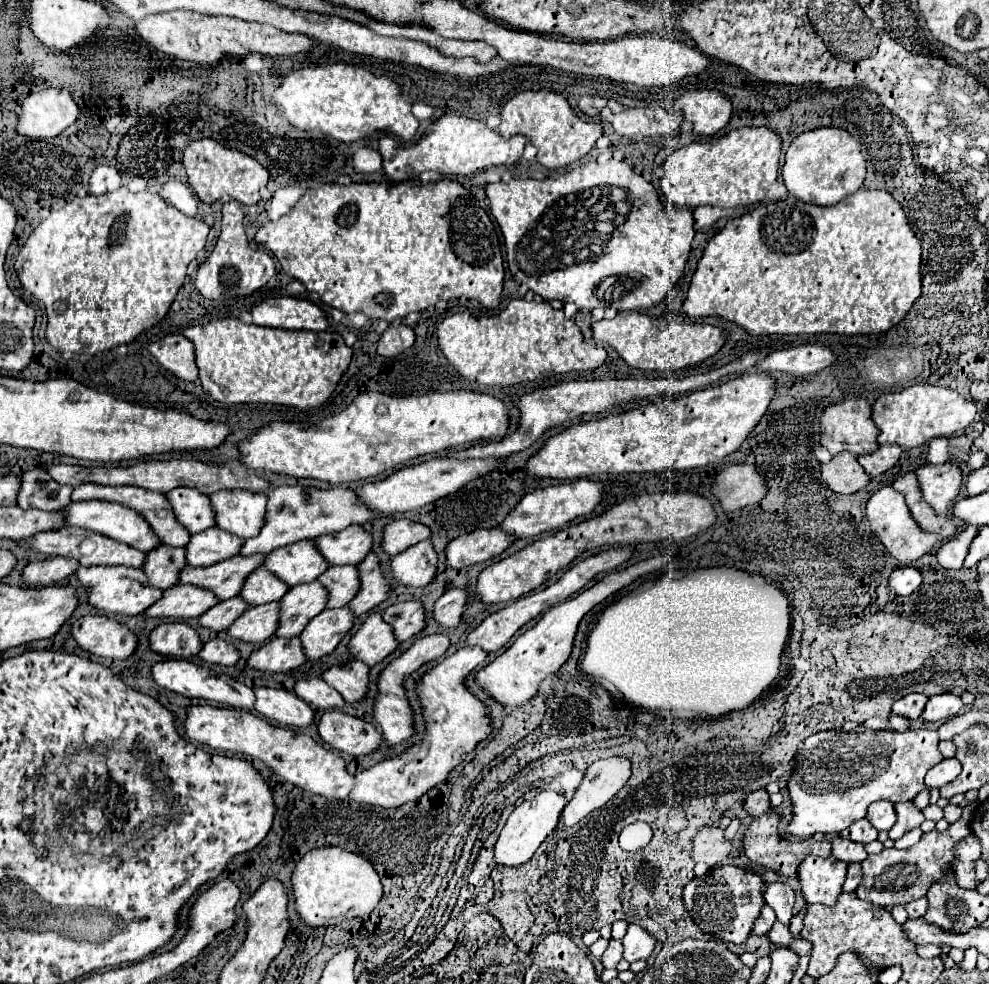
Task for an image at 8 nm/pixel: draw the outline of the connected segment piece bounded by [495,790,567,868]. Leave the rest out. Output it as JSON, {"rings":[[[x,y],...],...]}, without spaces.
{"rings":[[[551,790],[539,792],[535,798],[525,800],[521,806],[517,806],[513,810],[513,814],[509,816],[507,824],[503,826],[499,840],[495,844],[495,862],[497,866],[523,866],[525,862],[531,860],[531,856],[535,854],[535,850],[541,846],[541,842],[555,830],[557,822],[559,822],[559,812],[563,812],[567,800]]]}

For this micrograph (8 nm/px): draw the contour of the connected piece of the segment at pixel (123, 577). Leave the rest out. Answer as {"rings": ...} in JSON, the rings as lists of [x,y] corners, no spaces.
{"rings":[[[81,566],[77,570],[77,578],[81,584],[87,586],[89,604],[93,604],[95,608],[99,608],[105,614],[125,614],[125,616],[143,614],[149,606],[153,606],[163,596],[163,590],[149,586],[147,576],[137,568]]]}

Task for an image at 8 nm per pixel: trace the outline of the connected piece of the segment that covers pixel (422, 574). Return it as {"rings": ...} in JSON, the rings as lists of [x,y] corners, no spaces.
{"rings":[[[423,540],[391,558],[393,578],[407,586],[427,586],[437,574],[437,552],[431,540]]]}

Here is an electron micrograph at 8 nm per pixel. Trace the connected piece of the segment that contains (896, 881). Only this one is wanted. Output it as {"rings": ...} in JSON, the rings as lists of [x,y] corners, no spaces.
{"rings":[[[957,820],[953,822],[945,832],[929,832],[923,834],[921,840],[907,848],[907,850],[897,850],[889,848],[879,854],[869,854],[861,866],[863,866],[863,882],[857,888],[857,896],[865,902],[877,904],[881,908],[893,908],[893,906],[905,906],[913,900],[919,900],[927,894],[931,884],[939,882],[943,874],[949,870],[953,872],[953,862],[955,862],[955,846],[971,834],[969,822],[967,820]]]}

